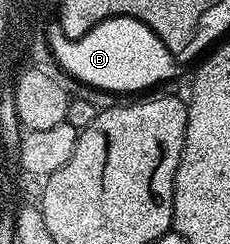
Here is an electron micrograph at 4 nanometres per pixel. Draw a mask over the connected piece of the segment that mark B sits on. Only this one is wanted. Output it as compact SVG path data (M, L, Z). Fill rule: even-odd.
M114 16L77 38L66 36L62 28L54 26L49 29L48 41L50 51L63 71L75 80L117 94L138 92L161 80L170 80L180 66L175 53L160 42L156 33L130 16Z

